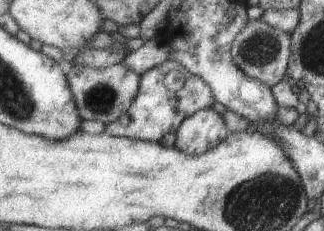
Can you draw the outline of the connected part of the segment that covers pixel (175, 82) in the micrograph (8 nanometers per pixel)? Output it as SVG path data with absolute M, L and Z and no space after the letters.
M164 61L139 76L138 93L128 111L116 121L106 123L103 133L141 141L159 142L166 133L175 133L180 123L196 111L212 108L215 102L210 89L202 79L191 75L176 61Z

